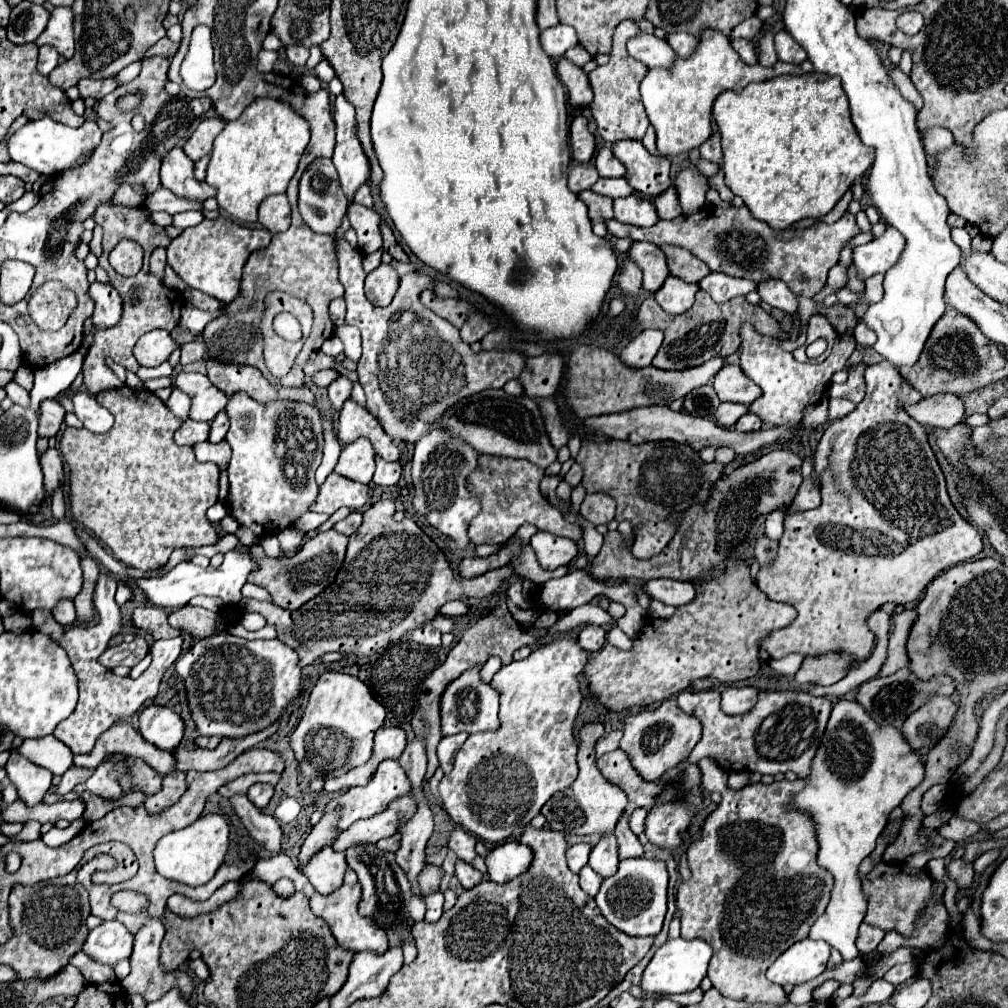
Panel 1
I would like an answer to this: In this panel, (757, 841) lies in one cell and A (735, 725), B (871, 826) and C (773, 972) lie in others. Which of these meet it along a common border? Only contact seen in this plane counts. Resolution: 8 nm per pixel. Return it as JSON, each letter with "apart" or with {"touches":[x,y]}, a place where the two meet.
{"A":{"touches":[715,761]},"B":{"touches":[816,853]},"C":{"touches":[777,958]}}

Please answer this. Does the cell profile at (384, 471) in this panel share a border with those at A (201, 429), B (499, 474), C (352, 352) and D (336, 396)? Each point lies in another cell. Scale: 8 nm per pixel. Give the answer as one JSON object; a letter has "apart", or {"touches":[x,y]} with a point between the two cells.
{"A":"apart","B":"apart","C":"apart","D":"apart"}

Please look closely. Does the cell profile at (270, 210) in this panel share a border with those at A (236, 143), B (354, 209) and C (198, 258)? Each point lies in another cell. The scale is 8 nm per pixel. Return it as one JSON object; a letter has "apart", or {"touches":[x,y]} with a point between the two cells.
{"A":{"touches":[264,199]},"B":"apart","C":{"touches":[268,230]}}

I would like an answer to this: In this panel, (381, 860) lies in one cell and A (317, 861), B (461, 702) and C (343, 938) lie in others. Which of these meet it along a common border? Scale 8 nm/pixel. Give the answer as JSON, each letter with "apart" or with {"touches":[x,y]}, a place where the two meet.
{"A":{"touches":[345,859]},"B":"apart","C":{"touches":[372,918]}}

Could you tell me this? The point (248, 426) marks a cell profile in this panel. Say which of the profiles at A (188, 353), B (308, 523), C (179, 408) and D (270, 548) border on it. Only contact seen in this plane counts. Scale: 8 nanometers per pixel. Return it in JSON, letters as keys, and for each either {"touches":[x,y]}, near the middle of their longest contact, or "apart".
{"A":"apart","B":{"touches":[298,517]},"C":"apart","D":{"touches":[268,535]}}

